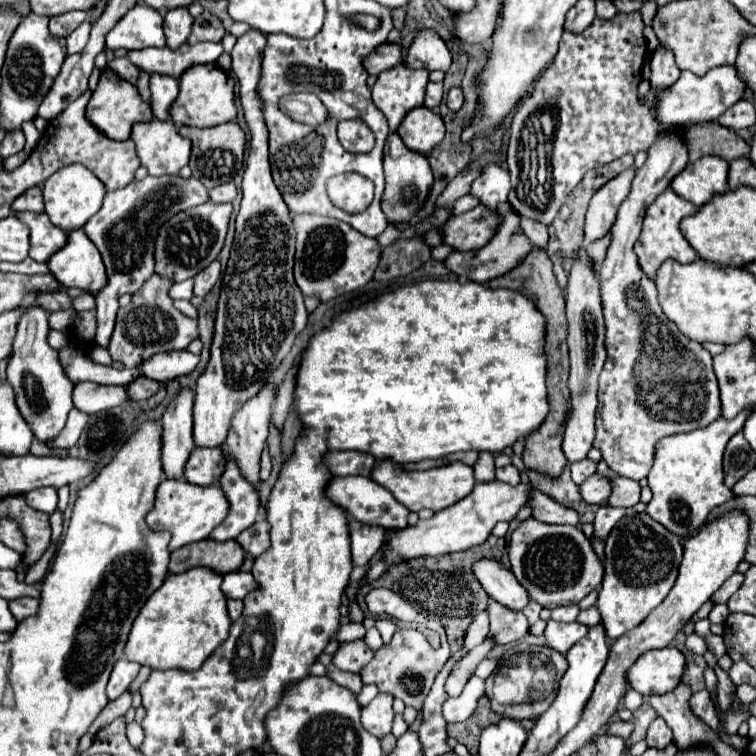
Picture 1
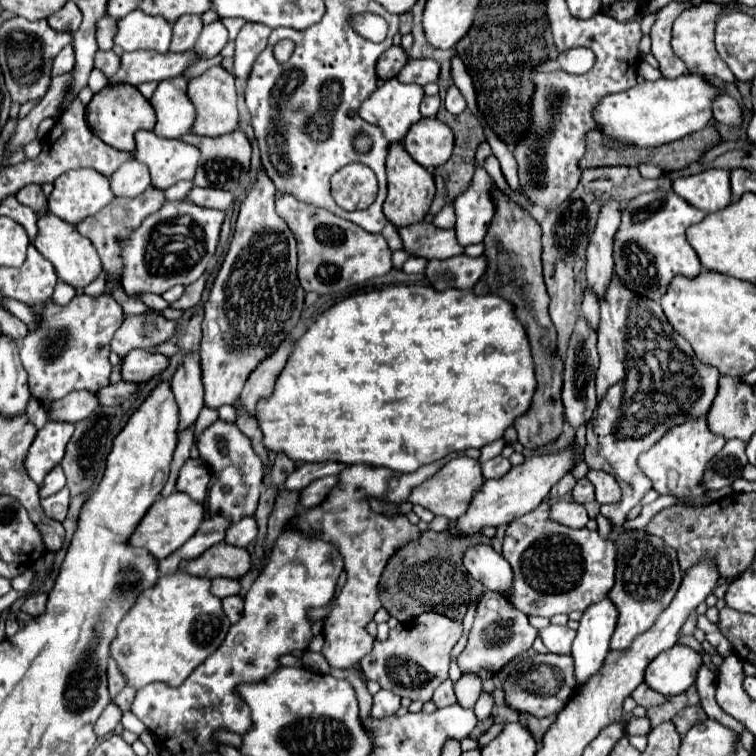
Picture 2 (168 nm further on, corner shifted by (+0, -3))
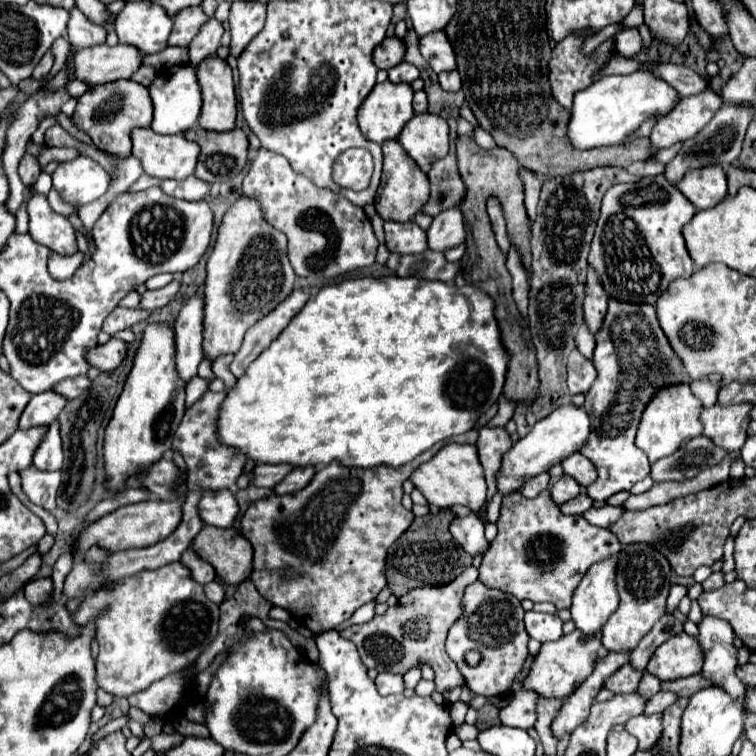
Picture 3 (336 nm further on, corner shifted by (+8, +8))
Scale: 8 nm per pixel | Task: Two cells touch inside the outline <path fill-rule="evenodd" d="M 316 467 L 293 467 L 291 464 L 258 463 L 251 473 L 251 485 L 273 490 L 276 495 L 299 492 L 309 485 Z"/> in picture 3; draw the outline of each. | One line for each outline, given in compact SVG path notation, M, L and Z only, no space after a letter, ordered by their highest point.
M258 463L251 473L251 485L274 490L276 484L280 484L291 470L294 470L291 464Z
M294 467L294 470L287 473L280 484L276 484L273 490L276 495L286 495L299 492L299 490L309 485L309 481L315 476L318 468L316 467Z

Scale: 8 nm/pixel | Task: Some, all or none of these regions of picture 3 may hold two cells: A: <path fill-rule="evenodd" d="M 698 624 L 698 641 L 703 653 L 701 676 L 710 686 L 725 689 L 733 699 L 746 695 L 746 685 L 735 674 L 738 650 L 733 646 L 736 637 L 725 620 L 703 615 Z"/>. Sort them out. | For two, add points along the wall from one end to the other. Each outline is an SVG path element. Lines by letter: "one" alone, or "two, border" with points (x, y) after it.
A: one

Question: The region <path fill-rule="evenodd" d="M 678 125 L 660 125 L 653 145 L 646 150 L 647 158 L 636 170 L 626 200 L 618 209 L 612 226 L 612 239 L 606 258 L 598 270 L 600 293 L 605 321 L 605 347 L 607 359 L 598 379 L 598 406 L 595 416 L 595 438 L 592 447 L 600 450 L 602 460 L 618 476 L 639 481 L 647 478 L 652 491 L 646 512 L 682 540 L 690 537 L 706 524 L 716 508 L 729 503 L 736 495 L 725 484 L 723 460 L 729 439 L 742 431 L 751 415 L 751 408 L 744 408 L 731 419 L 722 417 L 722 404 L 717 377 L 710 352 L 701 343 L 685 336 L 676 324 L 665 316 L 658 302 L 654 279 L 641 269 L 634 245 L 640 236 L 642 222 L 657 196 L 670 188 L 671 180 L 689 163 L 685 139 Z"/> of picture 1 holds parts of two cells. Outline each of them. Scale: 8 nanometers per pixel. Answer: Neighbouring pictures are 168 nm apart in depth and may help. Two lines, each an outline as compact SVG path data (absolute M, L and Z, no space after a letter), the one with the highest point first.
M660 125L653 145L646 150L647 158L636 170L626 200L618 209L612 226L612 239L606 258L598 270L600 293L605 321L605 347L607 359L598 379L598 406L595 416L595 438L592 447L600 450L602 460L618 476L639 481L647 477L655 459L655 447L666 436L692 432L708 427L722 417L722 404L717 377L710 352L701 343L685 336L676 324L665 316L658 302L654 279L641 269L634 245L640 236L642 222L650 205L657 196L670 188L671 180L678 176L689 163L685 139L678 125Z
M744 408L734 418L720 417L708 427L666 436L657 443L654 464L646 477L652 491L646 512L653 520L684 540L705 525L716 508L736 497L724 481L724 452L729 439L743 430L750 415L751 408Z

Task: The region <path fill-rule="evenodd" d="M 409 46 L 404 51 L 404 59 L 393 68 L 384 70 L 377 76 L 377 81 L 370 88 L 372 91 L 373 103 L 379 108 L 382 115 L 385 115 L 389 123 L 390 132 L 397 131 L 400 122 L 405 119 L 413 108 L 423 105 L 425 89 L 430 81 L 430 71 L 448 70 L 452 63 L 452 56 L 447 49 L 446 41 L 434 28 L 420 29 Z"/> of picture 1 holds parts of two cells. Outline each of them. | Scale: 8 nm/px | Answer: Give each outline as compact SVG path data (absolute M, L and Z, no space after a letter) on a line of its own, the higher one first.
M434 28L420 29L412 42L404 51L403 59L409 68L429 71L449 69L452 56L446 41Z
M402 60L393 68L378 74L376 80L370 88L373 103L385 115L390 132L395 132L413 108L423 105L430 71L409 68Z

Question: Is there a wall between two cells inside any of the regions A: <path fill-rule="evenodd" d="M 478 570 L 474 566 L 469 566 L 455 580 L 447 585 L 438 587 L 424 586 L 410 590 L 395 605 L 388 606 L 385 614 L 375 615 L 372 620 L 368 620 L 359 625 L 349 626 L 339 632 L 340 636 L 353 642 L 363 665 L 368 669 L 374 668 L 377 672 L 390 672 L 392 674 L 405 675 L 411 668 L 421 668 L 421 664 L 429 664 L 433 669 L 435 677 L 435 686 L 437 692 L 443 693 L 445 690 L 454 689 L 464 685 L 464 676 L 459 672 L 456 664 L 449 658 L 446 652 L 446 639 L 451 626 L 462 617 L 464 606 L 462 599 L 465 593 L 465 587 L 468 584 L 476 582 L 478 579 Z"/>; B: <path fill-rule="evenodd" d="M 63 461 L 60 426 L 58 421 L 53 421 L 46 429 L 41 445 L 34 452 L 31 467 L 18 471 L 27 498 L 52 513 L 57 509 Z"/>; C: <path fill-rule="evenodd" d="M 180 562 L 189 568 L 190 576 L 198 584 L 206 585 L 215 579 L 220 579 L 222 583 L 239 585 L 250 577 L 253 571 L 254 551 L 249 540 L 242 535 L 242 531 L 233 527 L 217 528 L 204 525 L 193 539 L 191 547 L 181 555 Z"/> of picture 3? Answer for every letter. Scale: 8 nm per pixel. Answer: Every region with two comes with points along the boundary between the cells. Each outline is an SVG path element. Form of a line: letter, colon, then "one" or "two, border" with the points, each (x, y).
A: one
B: two, border (31, 465), (43, 471), (61, 471)
C: two, border (191, 547), (198, 556), (214, 569), (218, 578)

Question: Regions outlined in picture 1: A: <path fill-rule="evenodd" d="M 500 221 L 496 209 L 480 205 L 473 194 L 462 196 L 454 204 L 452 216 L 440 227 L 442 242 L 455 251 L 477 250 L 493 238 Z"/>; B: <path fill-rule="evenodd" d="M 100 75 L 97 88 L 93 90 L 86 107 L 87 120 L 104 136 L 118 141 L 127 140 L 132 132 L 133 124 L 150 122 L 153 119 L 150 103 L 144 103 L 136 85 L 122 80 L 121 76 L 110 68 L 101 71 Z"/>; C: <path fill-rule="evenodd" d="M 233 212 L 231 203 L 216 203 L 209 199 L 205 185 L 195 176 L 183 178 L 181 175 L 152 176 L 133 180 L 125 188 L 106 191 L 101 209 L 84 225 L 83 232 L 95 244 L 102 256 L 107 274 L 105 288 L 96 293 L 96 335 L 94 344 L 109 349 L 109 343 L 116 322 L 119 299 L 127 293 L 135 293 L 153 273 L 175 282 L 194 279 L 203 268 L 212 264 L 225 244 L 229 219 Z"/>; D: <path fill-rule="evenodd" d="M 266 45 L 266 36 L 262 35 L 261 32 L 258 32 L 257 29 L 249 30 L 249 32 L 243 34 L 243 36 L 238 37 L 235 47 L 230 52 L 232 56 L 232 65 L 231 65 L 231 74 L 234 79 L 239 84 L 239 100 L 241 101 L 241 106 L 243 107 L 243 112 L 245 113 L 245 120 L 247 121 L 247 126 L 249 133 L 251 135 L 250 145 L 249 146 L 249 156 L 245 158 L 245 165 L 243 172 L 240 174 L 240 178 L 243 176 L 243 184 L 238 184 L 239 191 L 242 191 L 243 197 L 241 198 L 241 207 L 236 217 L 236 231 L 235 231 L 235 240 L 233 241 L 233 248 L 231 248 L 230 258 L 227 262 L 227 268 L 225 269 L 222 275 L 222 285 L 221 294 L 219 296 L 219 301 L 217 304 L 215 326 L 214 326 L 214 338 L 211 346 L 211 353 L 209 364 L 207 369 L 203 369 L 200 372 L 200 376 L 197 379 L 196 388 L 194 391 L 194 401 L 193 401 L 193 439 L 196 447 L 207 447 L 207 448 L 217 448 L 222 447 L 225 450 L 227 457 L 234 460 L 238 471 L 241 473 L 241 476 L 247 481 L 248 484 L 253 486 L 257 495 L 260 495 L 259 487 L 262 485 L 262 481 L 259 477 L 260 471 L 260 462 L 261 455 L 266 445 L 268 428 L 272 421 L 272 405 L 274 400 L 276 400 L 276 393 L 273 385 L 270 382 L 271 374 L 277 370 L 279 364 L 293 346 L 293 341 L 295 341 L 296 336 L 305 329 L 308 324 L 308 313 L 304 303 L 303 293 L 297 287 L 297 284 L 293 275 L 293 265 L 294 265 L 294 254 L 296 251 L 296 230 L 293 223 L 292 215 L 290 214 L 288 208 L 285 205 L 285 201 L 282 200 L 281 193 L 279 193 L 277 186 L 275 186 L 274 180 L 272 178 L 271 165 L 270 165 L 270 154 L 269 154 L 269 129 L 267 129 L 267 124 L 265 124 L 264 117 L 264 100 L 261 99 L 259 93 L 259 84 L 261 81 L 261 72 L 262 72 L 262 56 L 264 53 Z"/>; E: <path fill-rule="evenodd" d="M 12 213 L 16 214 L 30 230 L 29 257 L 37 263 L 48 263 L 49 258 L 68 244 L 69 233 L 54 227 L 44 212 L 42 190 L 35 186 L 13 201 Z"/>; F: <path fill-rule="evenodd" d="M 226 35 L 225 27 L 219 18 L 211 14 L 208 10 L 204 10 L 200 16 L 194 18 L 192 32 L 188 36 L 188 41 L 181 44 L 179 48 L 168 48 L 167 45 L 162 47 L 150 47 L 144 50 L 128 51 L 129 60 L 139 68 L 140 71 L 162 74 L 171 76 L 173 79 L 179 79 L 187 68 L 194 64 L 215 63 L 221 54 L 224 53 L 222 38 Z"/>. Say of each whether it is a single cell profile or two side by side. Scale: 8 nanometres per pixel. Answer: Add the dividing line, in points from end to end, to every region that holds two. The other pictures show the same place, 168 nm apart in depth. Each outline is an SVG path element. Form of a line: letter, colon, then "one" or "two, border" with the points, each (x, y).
A: two, border (480, 205), (466, 211), (452, 215)
B: one
C: two, border (209, 201), (207, 200), (176, 213), (159, 229), (154, 243), (154, 272)
D: two, border (270, 384), (257, 395), (254, 395), (230, 420), (223, 447)
E: two, border (43, 212), (21, 211), (16, 215)
F: two, border (221, 42), (204, 40), (194, 44), (187, 43)

